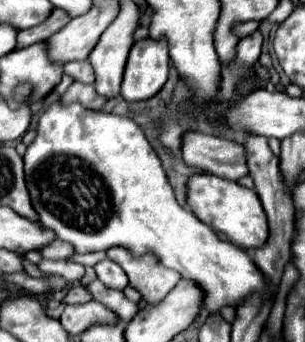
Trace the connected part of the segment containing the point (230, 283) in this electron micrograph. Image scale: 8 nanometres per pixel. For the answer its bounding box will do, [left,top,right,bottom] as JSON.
[23,103,269,311]

